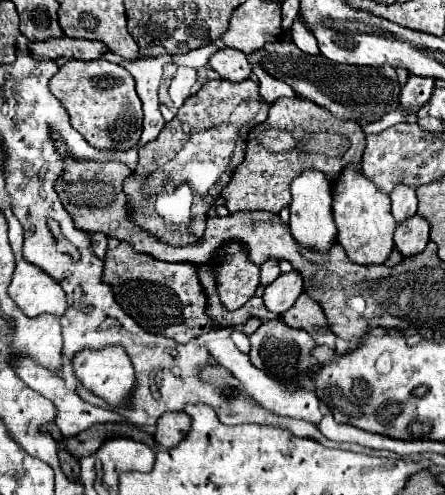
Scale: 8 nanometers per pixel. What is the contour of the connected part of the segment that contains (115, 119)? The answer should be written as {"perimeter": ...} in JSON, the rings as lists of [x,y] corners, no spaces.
{"perimeter":[[[65,60],[57,74],[49,80],[49,90],[65,106],[71,126],[95,148],[127,150],[139,142],[141,136],[141,100],[135,92],[133,76],[117,64],[107,60],[79,62]]]}

